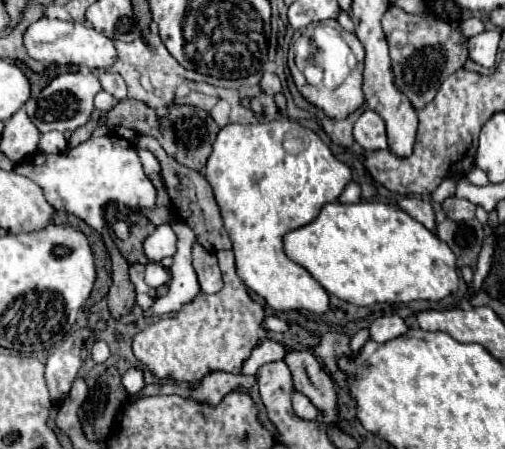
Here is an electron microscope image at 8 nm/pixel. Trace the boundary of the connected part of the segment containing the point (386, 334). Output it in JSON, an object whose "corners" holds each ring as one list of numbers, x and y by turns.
{"corners":[[389,314,389,316,379,316,373,320,373,324,369,326,371,330,371,338,377,342,387,342,393,340,401,334,405,334,409,330,409,326,405,324,405,320,399,314]]}

